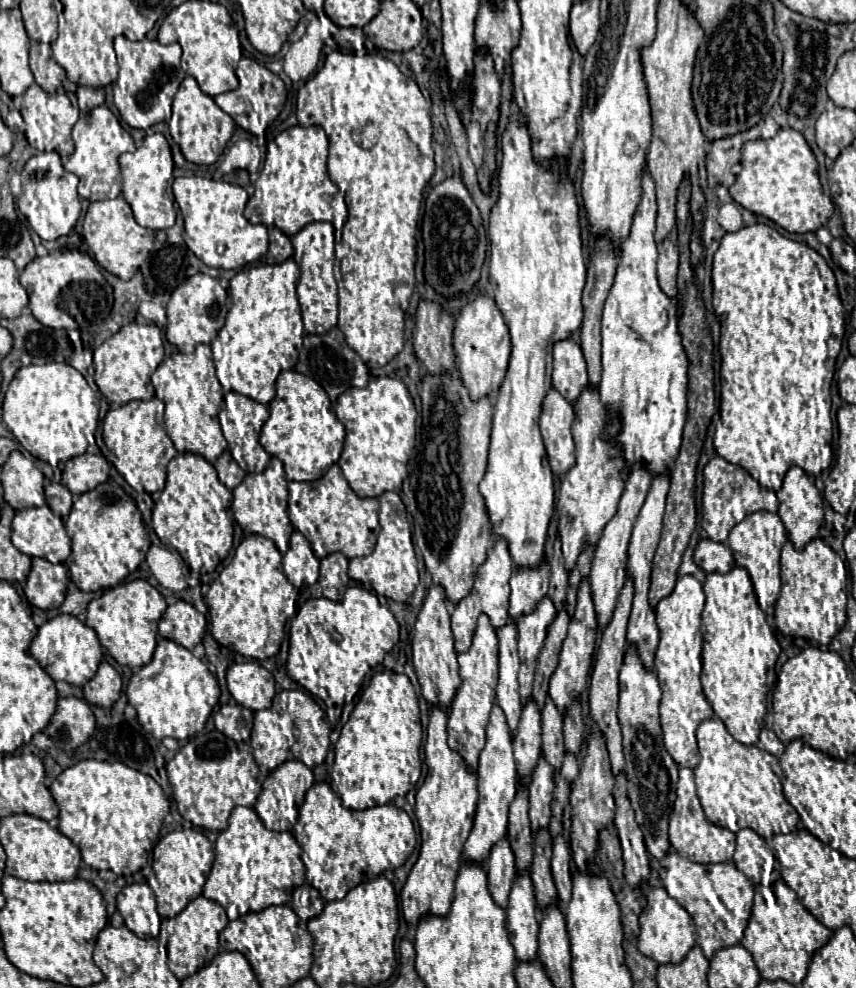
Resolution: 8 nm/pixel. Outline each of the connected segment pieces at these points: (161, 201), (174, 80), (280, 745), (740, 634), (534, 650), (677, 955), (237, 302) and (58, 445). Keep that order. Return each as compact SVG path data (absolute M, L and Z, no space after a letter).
M150 134L144 138L142 146L134 152L120 156L122 172L122 196L130 204L134 218L140 226L150 230L164 230L176 223L176 210L173 199L166 194L166 186L173 177L174 161L171 148L162 134Z
M114 38L114 50L118 56L118 78L114 82L114 104L122 120L132 128L150 128L152 124L164 122L170 118L172 98L184 80L186 72L180 68L182 48L178 42L160 44L158 40L138 40L130 42L128 38Z
M282 690L274 696L274 702L266 710L254 712L254 728L250 746L260 766L262 774L268 774L286 760L300 760L308 768L324 762L330 748L330 724L326 712L316 704L316 700L302 690Z
M732 568L726 574L712 572L704 580L706 606L702 610L702 688L724 722L726 730L742 744L752 746L764 722L768 692L776 684L774 664L780 656L780 644L758 606L752 580L746 568Z
M544 596L530 614L518 618L518 654L520 654L518 682L520 682L522 702L526 702L532 694L536 658L542 650L546 630L554 620L554 616L556 616L554 602L550 602L550 598Z
M648 888L646 892L646 908L640 918L640 936L638 936L638 950L656 960L658 964L678 964L688 954L688 950L696 944L696 930L692 924L690 914L668 896L664 888Z
M292 258L284 260L276 266L248 266L240 270L228 286L228 316L224 328L218 332L218 340L222 342L222 358L216 360L216 374L226 392L234 390L238 394L250 396L260 404L268 404L274 398L274 382L282 370L294 368L298 360L298 352L302 348L304 326L300 316L300 304L296 296L296 284L300 278L300 270Z
M30 364L22 366L12 378L2 404L2 420L32 456L60 468L66 460L84 454L89 445L96 444L99 399L70 364Z

